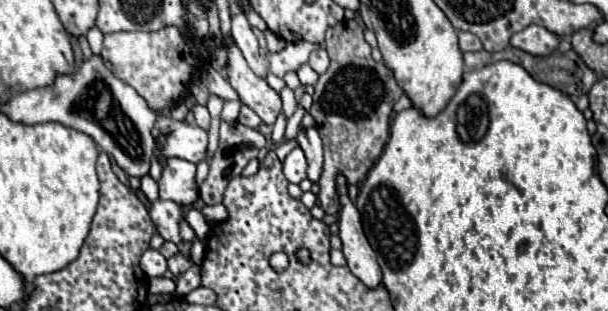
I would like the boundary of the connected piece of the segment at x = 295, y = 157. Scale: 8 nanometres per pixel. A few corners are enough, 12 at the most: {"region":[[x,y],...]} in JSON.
{"region":[[300,148],[284,158],[284,176],[294,184],[306,178],[306,158]]}

